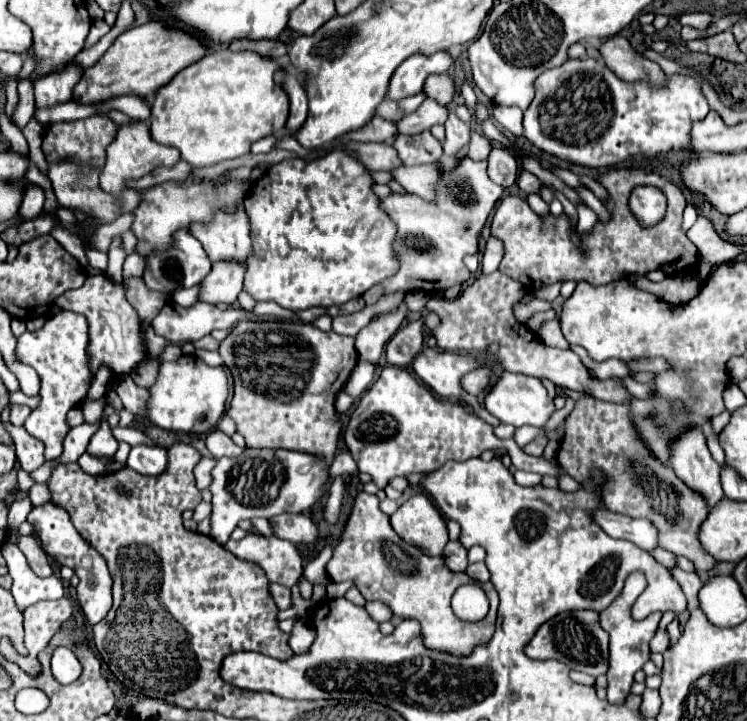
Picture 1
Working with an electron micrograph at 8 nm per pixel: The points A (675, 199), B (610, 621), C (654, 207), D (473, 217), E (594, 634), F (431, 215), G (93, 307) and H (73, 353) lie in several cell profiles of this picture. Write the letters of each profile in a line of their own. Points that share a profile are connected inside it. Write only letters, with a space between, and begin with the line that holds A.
A
B
C
D F
E
G
H

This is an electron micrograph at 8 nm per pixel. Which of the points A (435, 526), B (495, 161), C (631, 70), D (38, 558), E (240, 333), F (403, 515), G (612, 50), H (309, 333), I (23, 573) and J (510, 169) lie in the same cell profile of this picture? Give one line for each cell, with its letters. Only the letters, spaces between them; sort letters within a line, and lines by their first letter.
A F
B J
C G
D
E H
I

